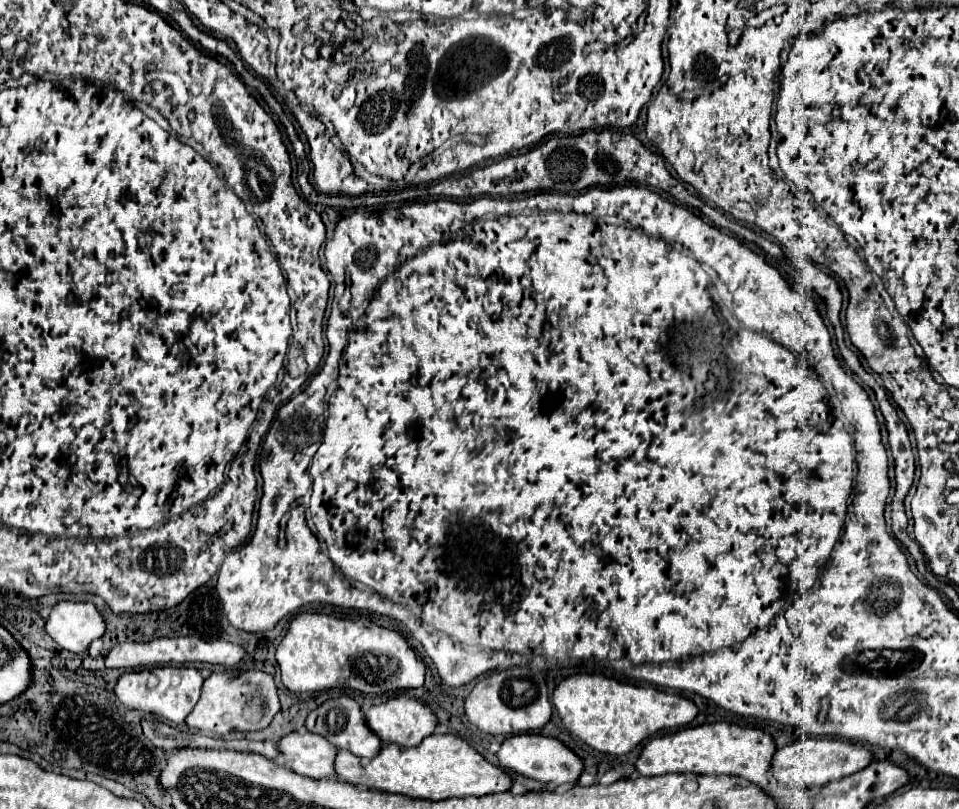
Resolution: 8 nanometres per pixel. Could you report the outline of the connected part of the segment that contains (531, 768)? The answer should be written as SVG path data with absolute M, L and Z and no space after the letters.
M525 733L525 735L515 735L505 739L497 757L501 767L541 783L557 783L557 785L575 783L583 773L583 761L569 747L565 747L559 739L543 737L535 733Z

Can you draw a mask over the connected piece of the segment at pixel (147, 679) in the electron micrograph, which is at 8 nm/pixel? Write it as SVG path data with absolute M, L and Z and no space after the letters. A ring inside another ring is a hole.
M161 667L161 669L143 669L143 671L127 671L119 677L115 685L117 699L127 709L139 709L153 715L159 715L165 721L171 721L175 725L181 725L187 715L193 711L201 697L203 677L197 669L191 667Z

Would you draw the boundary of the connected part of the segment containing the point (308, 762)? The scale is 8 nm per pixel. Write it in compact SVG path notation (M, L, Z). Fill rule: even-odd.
M289 733L279 741L279 751L285 759L291 759L291 769L303 777L311 779L337 779L333 761L337 757L337 747L325 737L313 733Z

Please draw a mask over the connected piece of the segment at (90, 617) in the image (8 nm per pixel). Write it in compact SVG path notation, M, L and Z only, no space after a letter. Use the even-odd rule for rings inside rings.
M59 601L53 607L45 629L61 649L83 653L95 639L103 637L105 621L93 603Z

